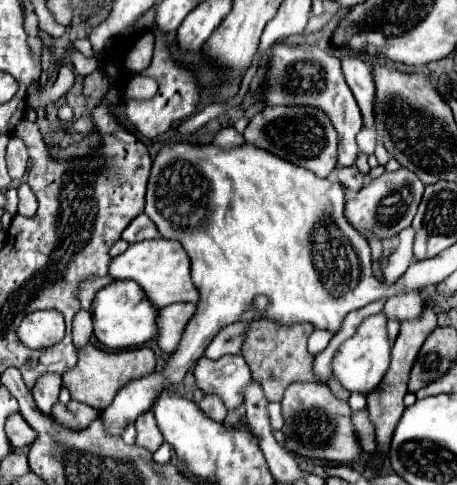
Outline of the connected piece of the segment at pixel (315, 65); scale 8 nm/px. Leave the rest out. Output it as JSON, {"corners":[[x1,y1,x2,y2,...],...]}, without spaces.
{"corners":[[276,45,270,57,266,103,268,105,312,105,322,109,332,119,338,131,338,149,340,149,338,165,342,167,354,165,360,153,356,135,364,123,362,123,360,107,340,71,340,59,312,45]]}

